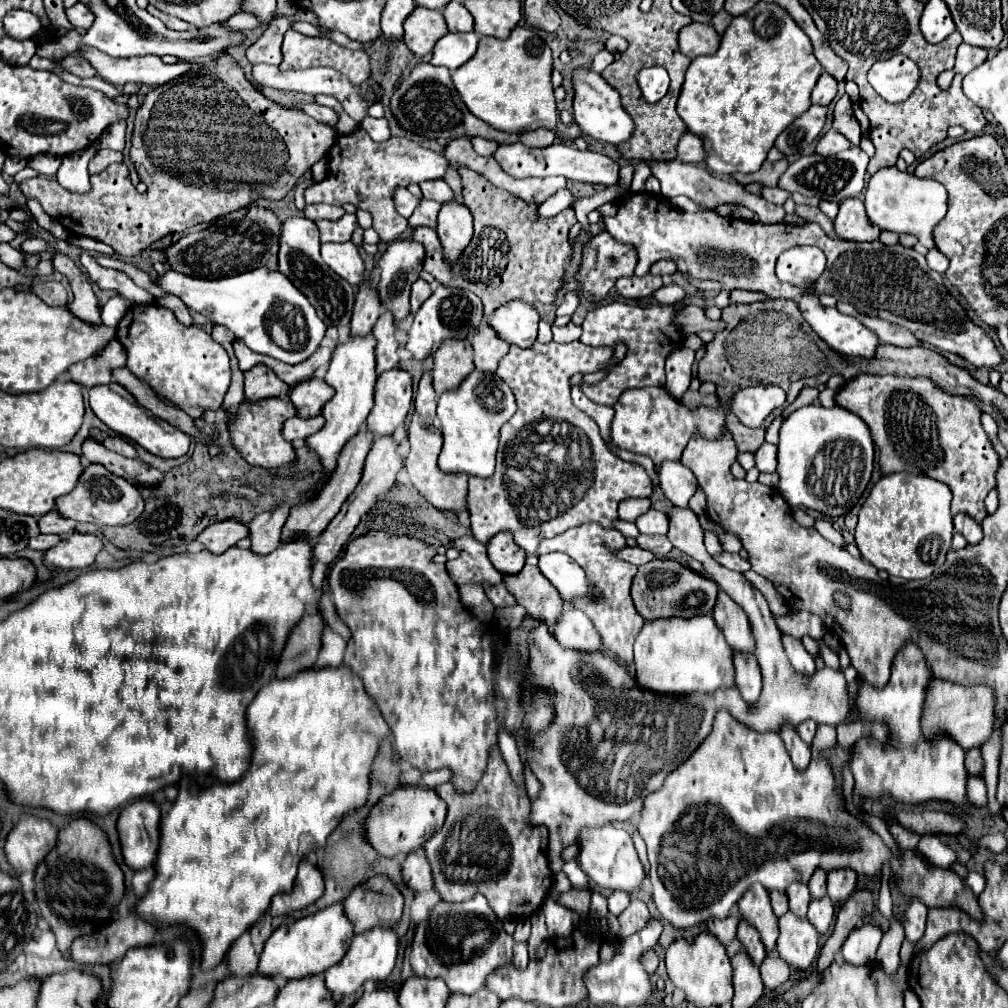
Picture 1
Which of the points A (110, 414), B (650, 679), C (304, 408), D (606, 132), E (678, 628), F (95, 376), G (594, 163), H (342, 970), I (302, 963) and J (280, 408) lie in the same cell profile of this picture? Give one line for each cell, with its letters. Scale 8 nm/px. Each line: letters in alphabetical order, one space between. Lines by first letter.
A
B E
C
D
F
G
H
I
J

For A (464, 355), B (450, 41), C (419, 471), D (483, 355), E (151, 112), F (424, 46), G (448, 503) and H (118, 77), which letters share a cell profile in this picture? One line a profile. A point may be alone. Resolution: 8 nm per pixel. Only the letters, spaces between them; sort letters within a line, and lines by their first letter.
A
B
C G
D
E
F
H

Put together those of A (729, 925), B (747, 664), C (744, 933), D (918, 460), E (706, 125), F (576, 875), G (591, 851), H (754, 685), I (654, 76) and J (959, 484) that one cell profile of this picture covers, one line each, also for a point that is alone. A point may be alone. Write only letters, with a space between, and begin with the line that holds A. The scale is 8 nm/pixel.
A
B H
C
D J
E
F
G
I

